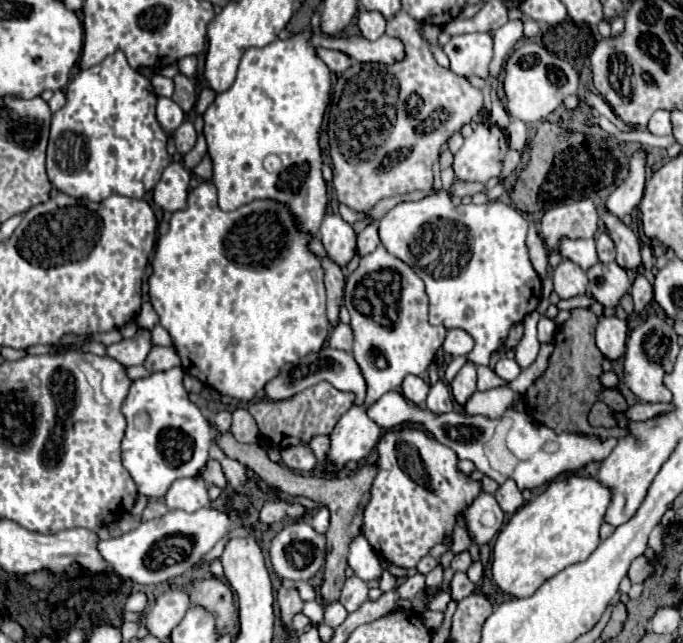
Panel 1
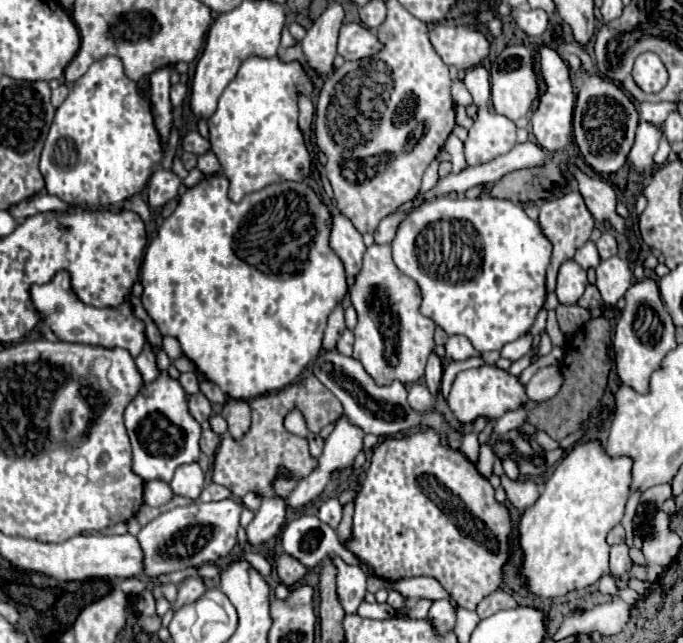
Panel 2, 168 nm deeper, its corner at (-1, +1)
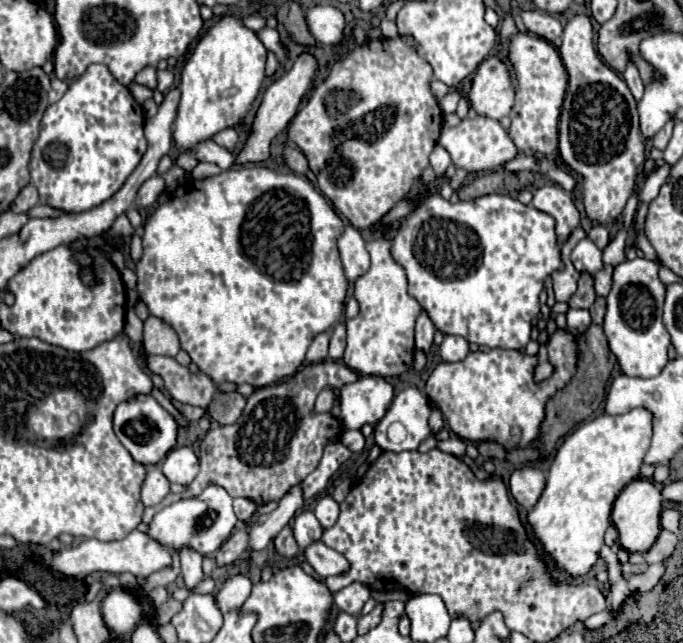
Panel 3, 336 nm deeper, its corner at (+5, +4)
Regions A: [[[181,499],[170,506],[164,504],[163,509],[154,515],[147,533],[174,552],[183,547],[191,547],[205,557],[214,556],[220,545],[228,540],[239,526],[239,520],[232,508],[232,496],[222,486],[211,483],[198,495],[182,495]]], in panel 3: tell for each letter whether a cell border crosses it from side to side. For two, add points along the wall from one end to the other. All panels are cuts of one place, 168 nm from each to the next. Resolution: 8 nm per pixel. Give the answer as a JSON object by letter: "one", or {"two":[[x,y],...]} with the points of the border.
{"A":"one"}

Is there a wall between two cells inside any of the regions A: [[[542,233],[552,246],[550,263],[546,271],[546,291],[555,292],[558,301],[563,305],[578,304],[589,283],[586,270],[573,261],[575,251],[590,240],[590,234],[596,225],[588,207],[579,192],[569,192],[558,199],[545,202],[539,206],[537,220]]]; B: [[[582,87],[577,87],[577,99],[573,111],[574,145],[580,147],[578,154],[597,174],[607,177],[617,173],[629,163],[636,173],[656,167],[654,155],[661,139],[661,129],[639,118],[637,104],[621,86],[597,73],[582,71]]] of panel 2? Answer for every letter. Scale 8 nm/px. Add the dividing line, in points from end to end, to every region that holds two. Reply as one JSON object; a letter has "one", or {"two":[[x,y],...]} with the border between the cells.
{"A":{"two":[[572,259],[568,258],[557,270],[555,291]]},"B":{"two":[[640,119],[634,133],[632,146],[626,157],[628,162]]}}

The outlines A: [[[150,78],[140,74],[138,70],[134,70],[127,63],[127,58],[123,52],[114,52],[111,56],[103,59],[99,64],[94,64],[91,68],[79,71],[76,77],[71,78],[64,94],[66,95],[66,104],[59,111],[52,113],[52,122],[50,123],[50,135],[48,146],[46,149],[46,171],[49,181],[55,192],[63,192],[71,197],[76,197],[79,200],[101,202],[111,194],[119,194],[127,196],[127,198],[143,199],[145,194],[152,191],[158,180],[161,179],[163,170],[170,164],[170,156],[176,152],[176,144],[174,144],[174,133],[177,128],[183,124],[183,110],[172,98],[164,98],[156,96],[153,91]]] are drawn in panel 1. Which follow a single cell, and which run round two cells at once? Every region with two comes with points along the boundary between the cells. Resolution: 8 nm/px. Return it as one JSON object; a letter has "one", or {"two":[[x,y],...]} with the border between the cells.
{"A":{"two":[[158,96],[155,103],[156,121],[166,136],[166,150],[170,155]]}}

